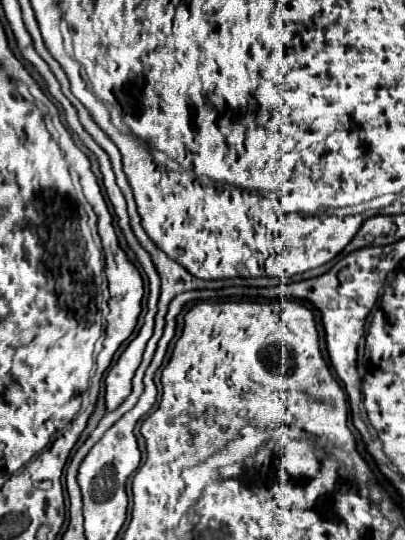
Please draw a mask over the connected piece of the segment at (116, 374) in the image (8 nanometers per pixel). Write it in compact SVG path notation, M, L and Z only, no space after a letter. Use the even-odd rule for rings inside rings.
M139 333L121 353L119 361L111 367L111 371L107 373L107 377L105 377L107 411L119 407L123 403L123 399L131 393L131 379L133 379L137 367L141 365L141 357L143 357L143 351L145 351L151 335L153 333Z

